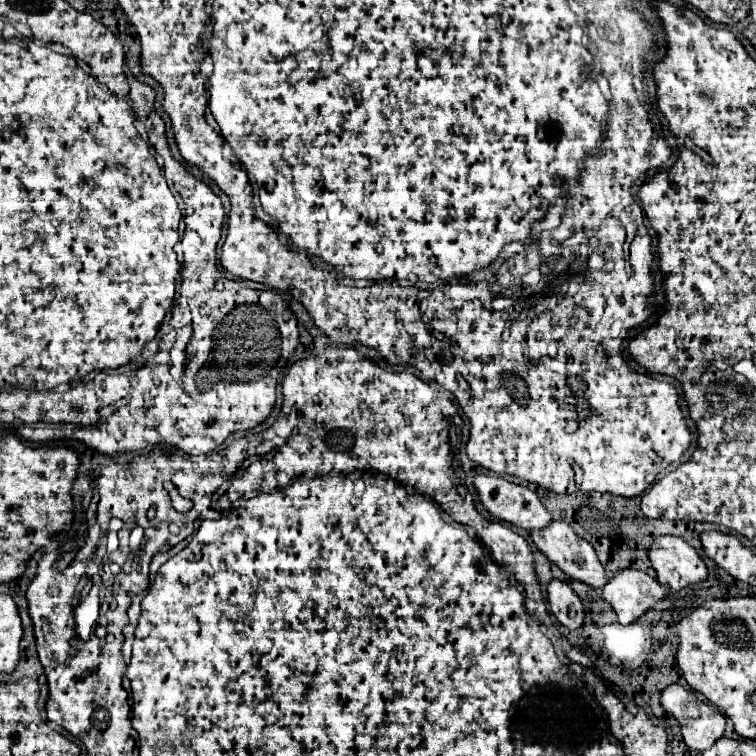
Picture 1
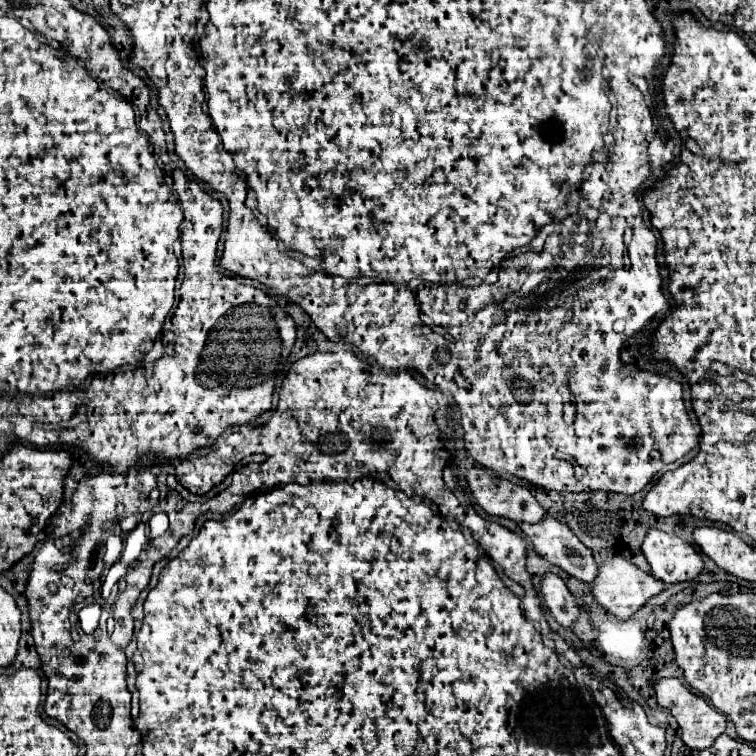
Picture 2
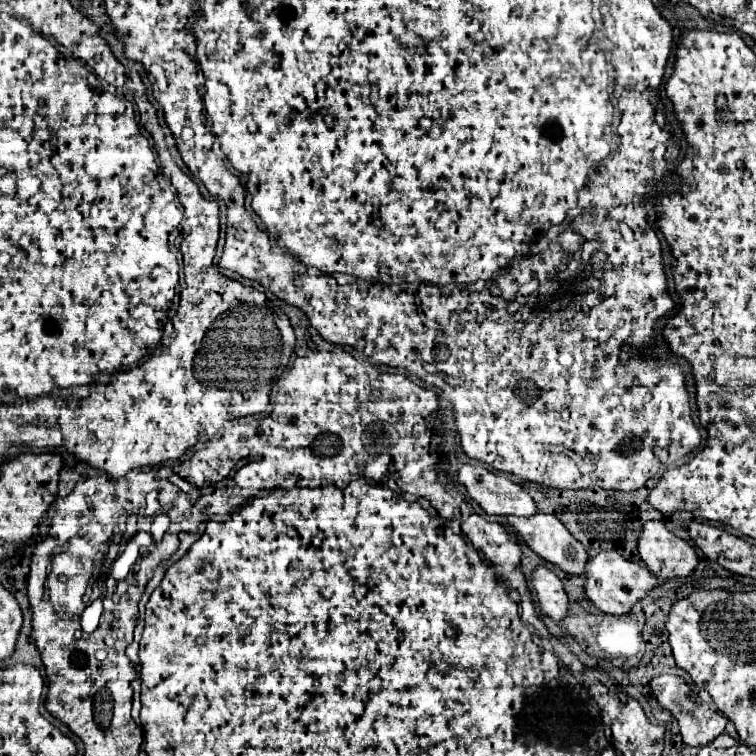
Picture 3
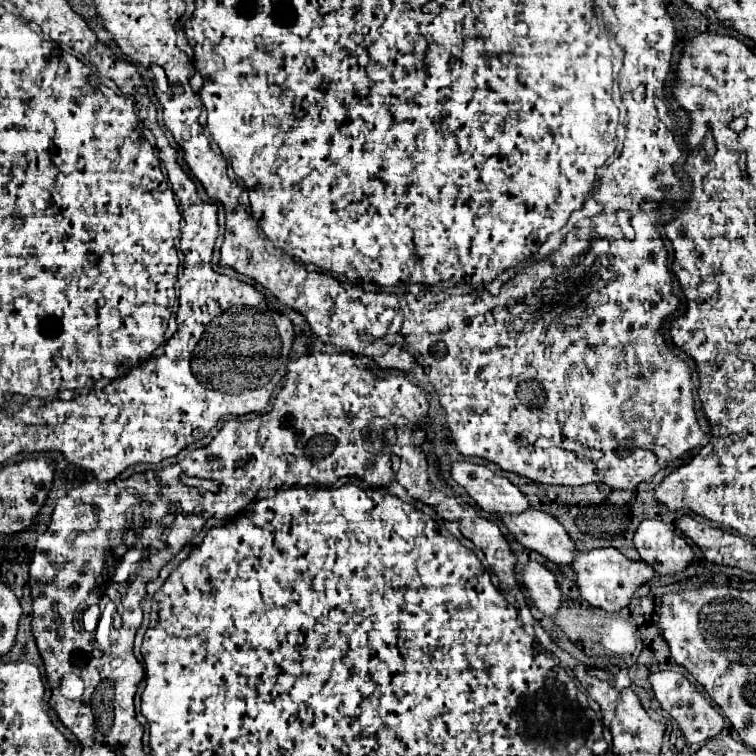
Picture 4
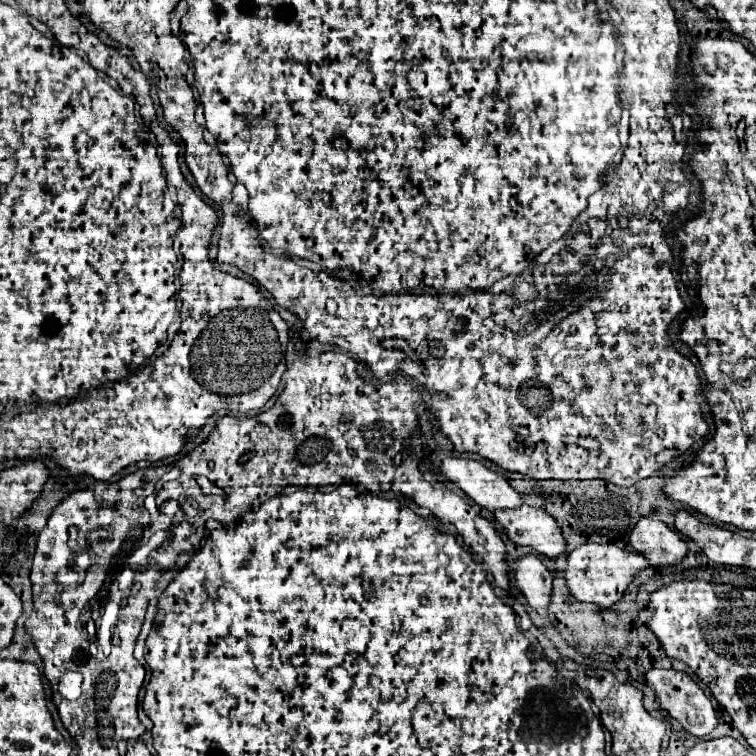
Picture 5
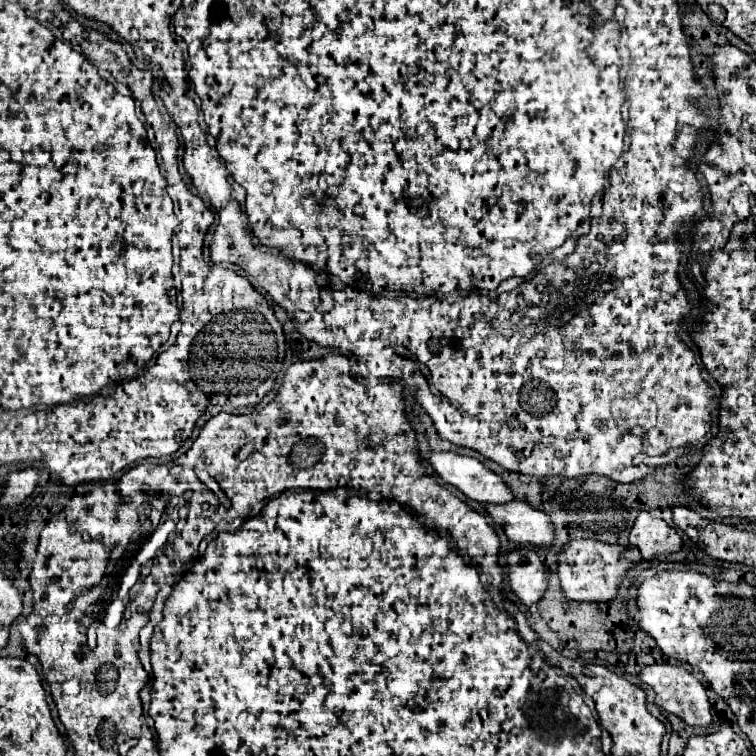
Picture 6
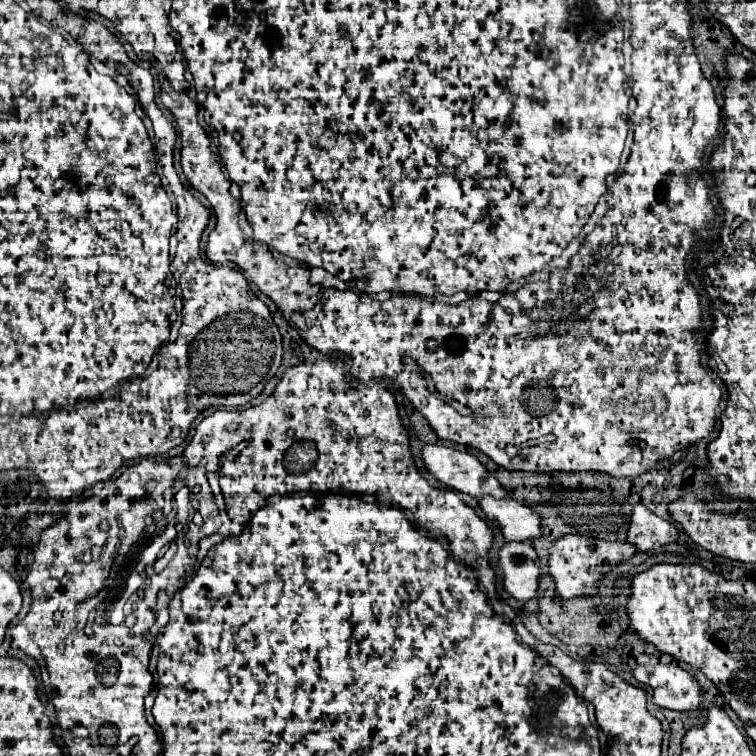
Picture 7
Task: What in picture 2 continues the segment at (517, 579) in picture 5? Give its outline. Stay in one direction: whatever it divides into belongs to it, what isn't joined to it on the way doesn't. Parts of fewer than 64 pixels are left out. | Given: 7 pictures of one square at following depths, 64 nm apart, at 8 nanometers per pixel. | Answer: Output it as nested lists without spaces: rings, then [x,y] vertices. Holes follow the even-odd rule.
[[[546,572],[540,582],[540,594],[542,594],[542,600],[548,608],[548,612],[554,616],[554,620],[558,624],[568,628],[576,620],[578,604],[560,576]]]

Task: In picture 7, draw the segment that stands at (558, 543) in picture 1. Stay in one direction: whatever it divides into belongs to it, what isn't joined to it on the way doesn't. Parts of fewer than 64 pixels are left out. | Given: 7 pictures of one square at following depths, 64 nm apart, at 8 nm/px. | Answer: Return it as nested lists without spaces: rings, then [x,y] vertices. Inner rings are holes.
[[[482,496],[478,498],[478,504],[482,512],[488,516],[488,520],[500,528],[502,536],[508,542],[528,540],[542,534],[538,514],[512,498],[496,500],[494,496]]]

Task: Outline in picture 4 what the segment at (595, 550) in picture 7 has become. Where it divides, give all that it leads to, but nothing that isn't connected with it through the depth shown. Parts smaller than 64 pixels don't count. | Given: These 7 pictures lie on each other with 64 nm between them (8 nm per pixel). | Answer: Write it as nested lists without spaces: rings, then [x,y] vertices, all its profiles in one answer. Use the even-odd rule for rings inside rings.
[[[596,548],[578,552],[576,560],[572,562],[572,572],[576,576],[576,588],[580,592],[580,598],[606,612],[616,612],[628,606],[634,596],[634,590],[654,576],[654,570],[644,564],[644,560],[628,560],[616,548]]]

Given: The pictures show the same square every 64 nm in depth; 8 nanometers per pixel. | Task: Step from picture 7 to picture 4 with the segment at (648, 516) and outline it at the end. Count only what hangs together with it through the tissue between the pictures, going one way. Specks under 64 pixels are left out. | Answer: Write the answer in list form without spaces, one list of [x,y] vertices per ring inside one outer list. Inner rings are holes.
[[[642,520],[634,532],[634,546],[656,574],[680,572],[694,560],[690,544],[660,520]]]

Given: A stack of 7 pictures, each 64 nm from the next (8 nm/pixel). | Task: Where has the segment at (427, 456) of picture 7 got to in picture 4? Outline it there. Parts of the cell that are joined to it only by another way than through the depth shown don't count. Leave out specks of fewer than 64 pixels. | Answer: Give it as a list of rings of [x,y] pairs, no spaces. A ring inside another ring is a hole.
[[[452,462],[450,468],[452,478],[470,494],[470,498],[476,500],[476,504],[486,510],[486,512],[524,512],[526,508],[530,508],[526,496],[504,476],[496,476],[490,468],[482,466],[482,464],[472,464],[472,462]]]

